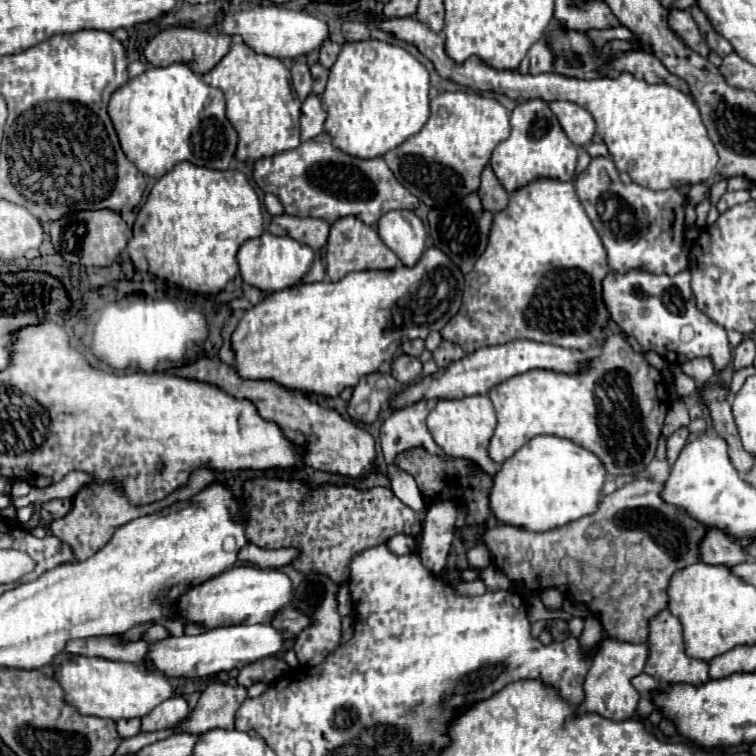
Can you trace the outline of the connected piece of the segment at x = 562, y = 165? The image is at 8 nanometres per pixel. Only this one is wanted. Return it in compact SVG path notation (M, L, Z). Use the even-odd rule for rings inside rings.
M544 100L520 102L510 116L510 126L510 138L494 148L490 160L496 178L502 182L508 194L514 194L522 186L542 178L554 178L562 182L574 180L578 148L568 140L568 136L564 134L562 126L558 124L556 116L550 112Z

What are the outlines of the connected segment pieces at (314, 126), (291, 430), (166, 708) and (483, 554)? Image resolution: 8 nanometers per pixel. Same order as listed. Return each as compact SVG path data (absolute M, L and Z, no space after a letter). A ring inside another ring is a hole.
M310 94L304 100L300 122L302 122L302 142L322 134L324 122L326 122L326 112L324 112L324 108L320 104L320 98L316 94Z
M198 358L194 364L182 366L178 370L170 370L170 374L210 382L236 398L252 400L262 418L276 422L292 442L306 448L304 462L316 470L340 474L340 476L352 478L352 480L362 480L376 472L376 464L374 464L376 462L376 442L374 442L372 434L362 430L354 422L348 422L336 410L322 408L314 398L310 398L308 394L304 394L300 390L286 388L272 380L240 378L240 374L236 372L234 366L228 366L216 358Z
M174 696L168 698L166 702L162 702L160 706L156 706L150 714L146 714L142 718L142 732L156 732L156 730L164 730L164 728L172 728L178 722L182 722L186 716L190 714L190 708L186 704L186 700L182 696Z
M478 544L478 546L470 548L466 556L468 556L468 562L470 562L472 568L482 570L482 568L488 566L488 548L484 544Z

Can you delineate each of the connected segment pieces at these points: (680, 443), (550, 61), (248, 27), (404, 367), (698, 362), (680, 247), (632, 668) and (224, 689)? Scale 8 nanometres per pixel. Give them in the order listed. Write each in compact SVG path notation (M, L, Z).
M680 428L668 438L668 464L676 462L678 454L686 442L688 442L688 428Z
M538 40L526 54L528 64L528 72L530 74L542 74L542 72L550 72L554 68L554 54L550 54L550 46L546 46L546 42Z
M252 6L246 10L228 10L222 14L222 18L216 22L216 30L224 34L240 34L244 42L258 54L268 54L274 58L298 58L306 56L312 50L318 50L322 42L330 38L328 24L322 22L316 16L310 16L306 12L294 12L284 10L280 6Z
M402 354L402 356L398 356L398 358L392 360L392 370L390 370L390 374L392 374L400 384L406 386L406 384L412 384L412 382L418 378L420 370L422 370L422 362L420 362L418 358L408 356L408 354Z
M694 358L694 360L690 360L690 362L686 362L686 364L682 366L682 372L684 372L686 376L690 376L696 384L704 384L706 380L712 378L714 366L712 366L712 362L706 360L706 358Z
M592 158L588 168L576 176L574 186L588 218L602 238L608 264L614 272L646 270L650 274L674 276L688 268L684 254L684 216L676 208L686 206L688 200L678 188L650 190L634 182L622 184L612 158Z
M604 638L598 644L598 652L592 660L590 672L584 682L584 692L586 700L576 708L578 712L596 712L604 718L610 720L626 720L632 718L638 706L638 690L632 686L632 678L644 672L644 664L648 658L650 648L644 644L630 644L630 642L620 642L614 638Z
M210 684L192 714L180 724L178 732L202 734L214 728L234 730L234 714L238 706L248 698L248 690L244 686L228 686L228 684Z

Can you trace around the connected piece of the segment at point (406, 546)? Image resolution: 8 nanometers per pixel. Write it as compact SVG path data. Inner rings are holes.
M398 534L394 538L390 538L390 542L386 542L388 550L392 554L398 554L398 556L404 556L404 554L410 554L414 552L414 538L412 536L404 536L404 534Z

